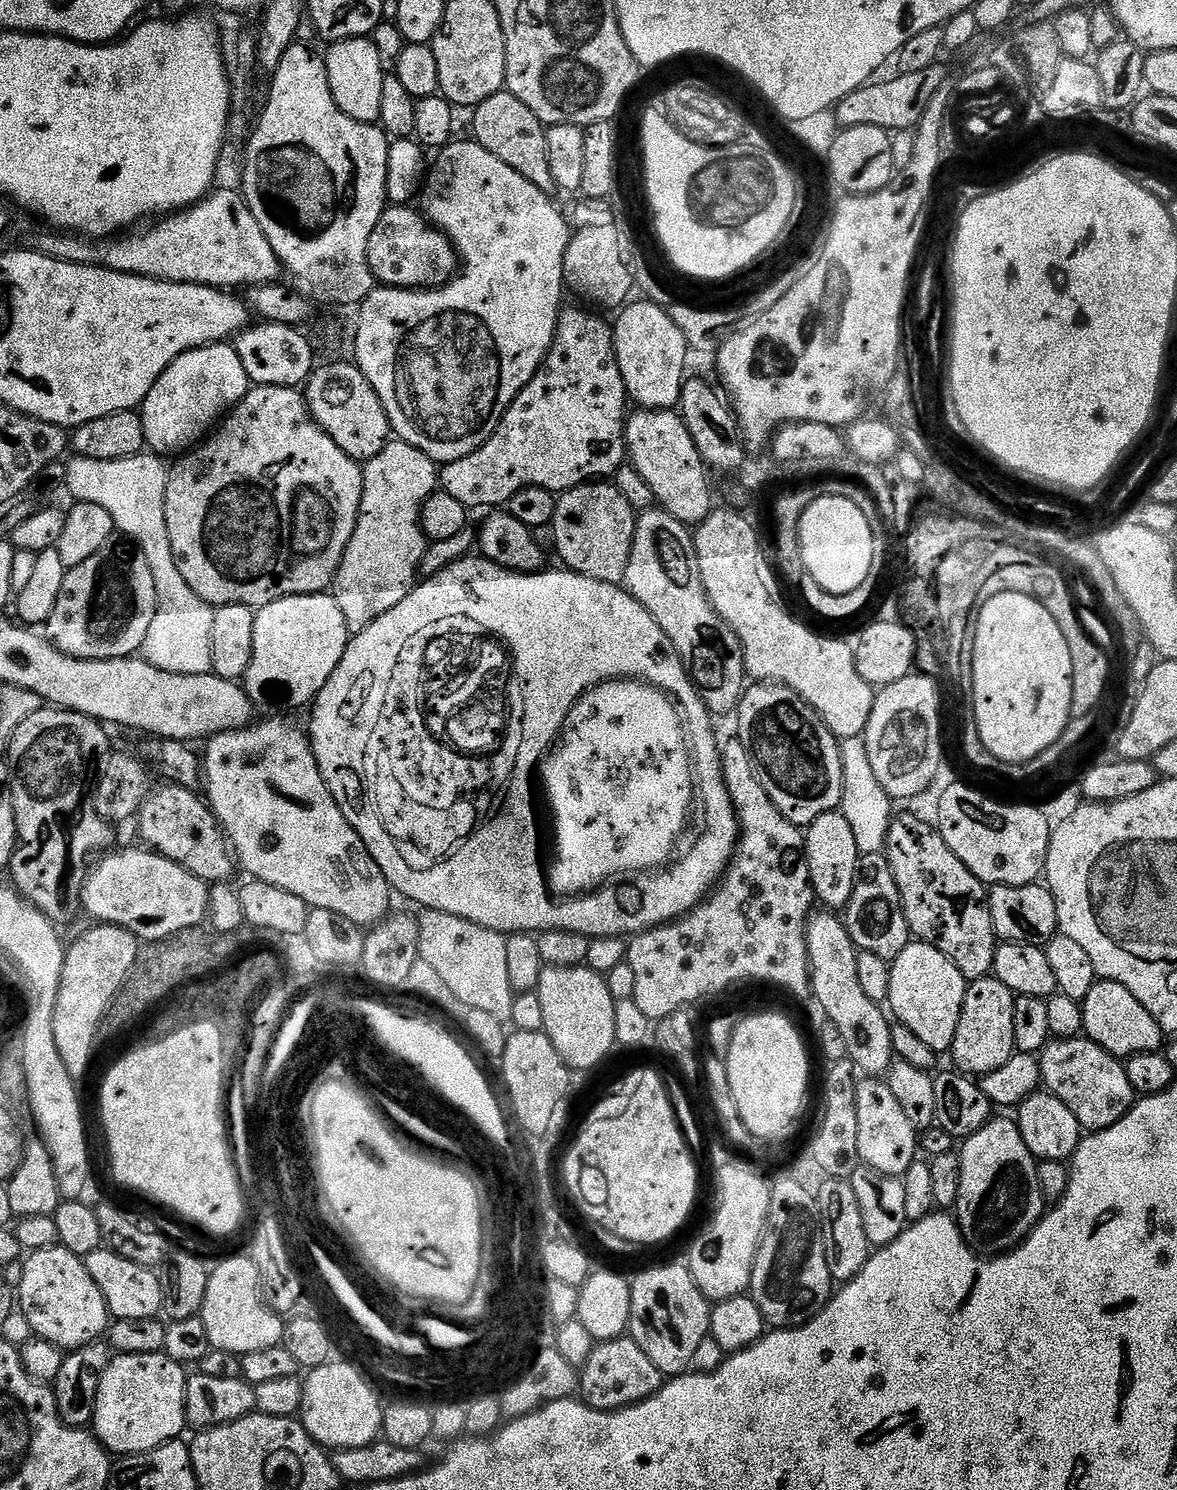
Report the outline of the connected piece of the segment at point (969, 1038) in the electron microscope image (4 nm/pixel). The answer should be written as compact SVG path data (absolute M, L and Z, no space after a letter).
M995 975L983 976L980 980L969 983L962 1014L958 1018L958 1030L954 1030L954 1042L950 1049L950 1057L957 1069L969 1078L983 1078L994 1070L1006 1066L1010 1058L1017 1053L1014 1042L1014 1006L1016 993Z

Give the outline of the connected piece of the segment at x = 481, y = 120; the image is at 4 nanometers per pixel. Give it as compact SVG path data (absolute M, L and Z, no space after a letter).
M501 90L477 104L471 116L471 135L477 144L490 150L494 158L502 158L506 166L518 170L522 178L534 182L538 190L549 194L557 191L554 178L550 178L550 166L546 159L546 125L536 117L534 110L530 110L530 106L526 106L526 102L522 102L513 92Z

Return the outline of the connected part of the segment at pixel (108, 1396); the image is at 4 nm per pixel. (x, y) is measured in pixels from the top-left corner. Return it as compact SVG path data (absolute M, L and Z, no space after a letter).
M163 1352L154 1354L116 1354L111 1357L106 1370L100 1375L96 1405L92 1414L91 1431L100 1445L113 1457L123 1458L142 1454L146 1450L154 1450L171 1440L179 1440L186 1432L184 1406L186 1386L189 1373L185 1365L174 1362Z

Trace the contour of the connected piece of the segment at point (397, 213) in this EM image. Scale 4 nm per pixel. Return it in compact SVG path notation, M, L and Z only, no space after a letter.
M412 206L385 207L382 218L378 218L378 226L374 226L374 234L370 234L368 243L368 269L381 285L389 288L441 288L458 272L458 253L451 240L433 226L419 211Z

